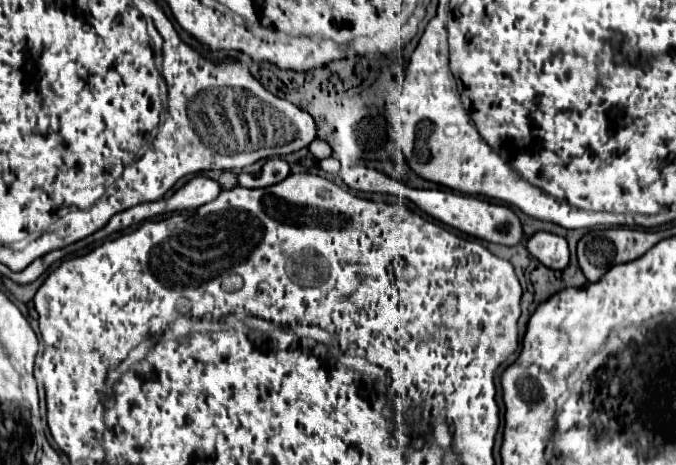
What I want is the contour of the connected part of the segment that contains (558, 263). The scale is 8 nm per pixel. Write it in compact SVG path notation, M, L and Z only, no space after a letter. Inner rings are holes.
M539 231L527 241L527 249L549 269L565 269L569 263L567 241L559 235Z

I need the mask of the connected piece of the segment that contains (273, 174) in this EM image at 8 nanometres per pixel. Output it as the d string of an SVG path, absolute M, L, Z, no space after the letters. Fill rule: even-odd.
M269 159L259 173L255 173L255 175L253 173L241 173L237 177L237 181L241 187L249 187L249 189L271 187L271 185L287 179L289 173L291 173L291 167L285 159Z

